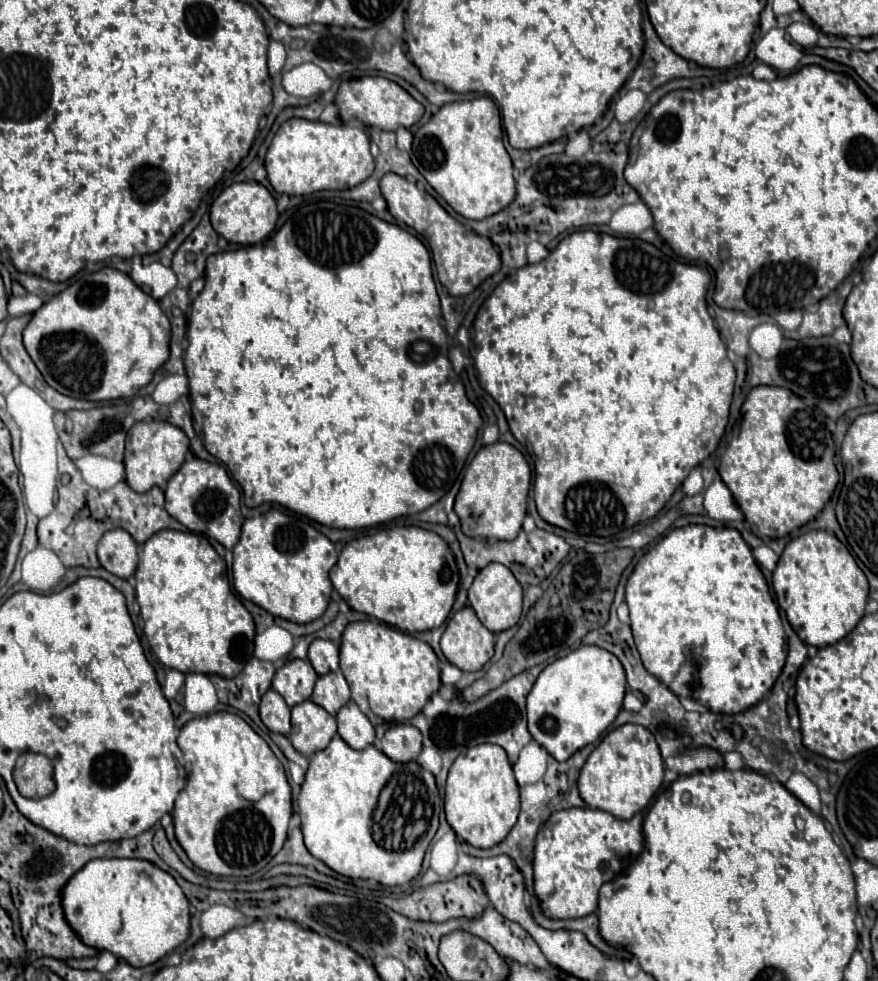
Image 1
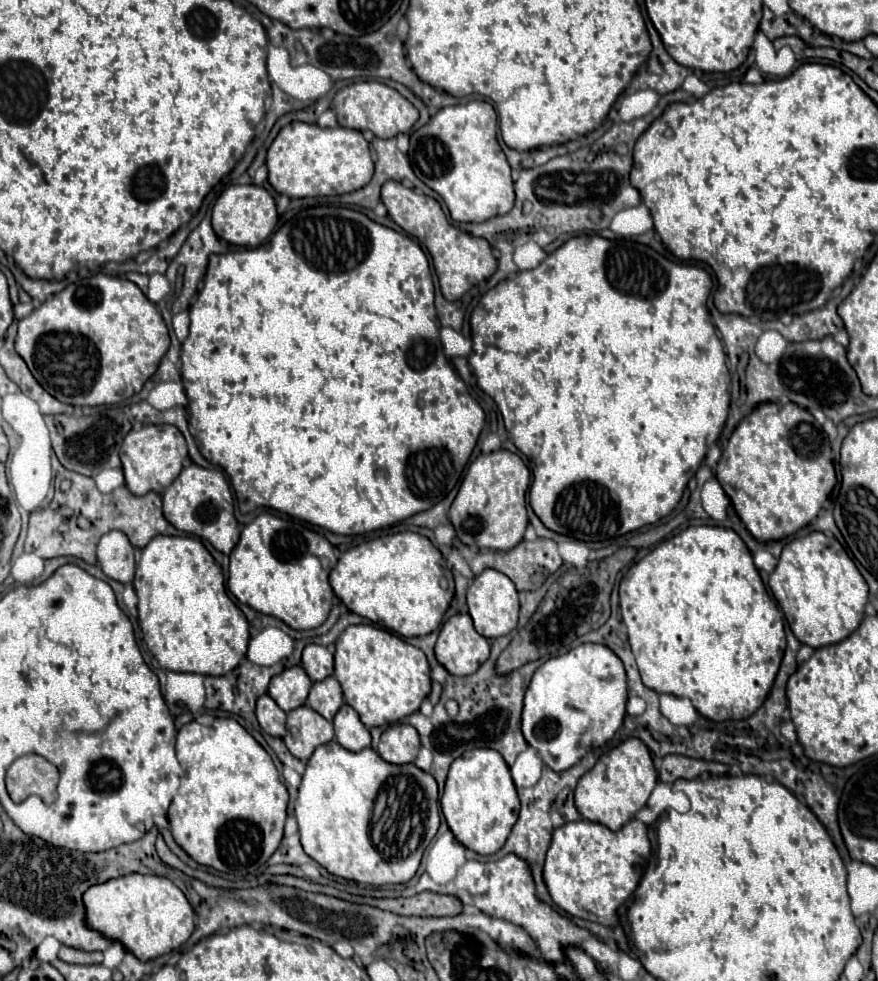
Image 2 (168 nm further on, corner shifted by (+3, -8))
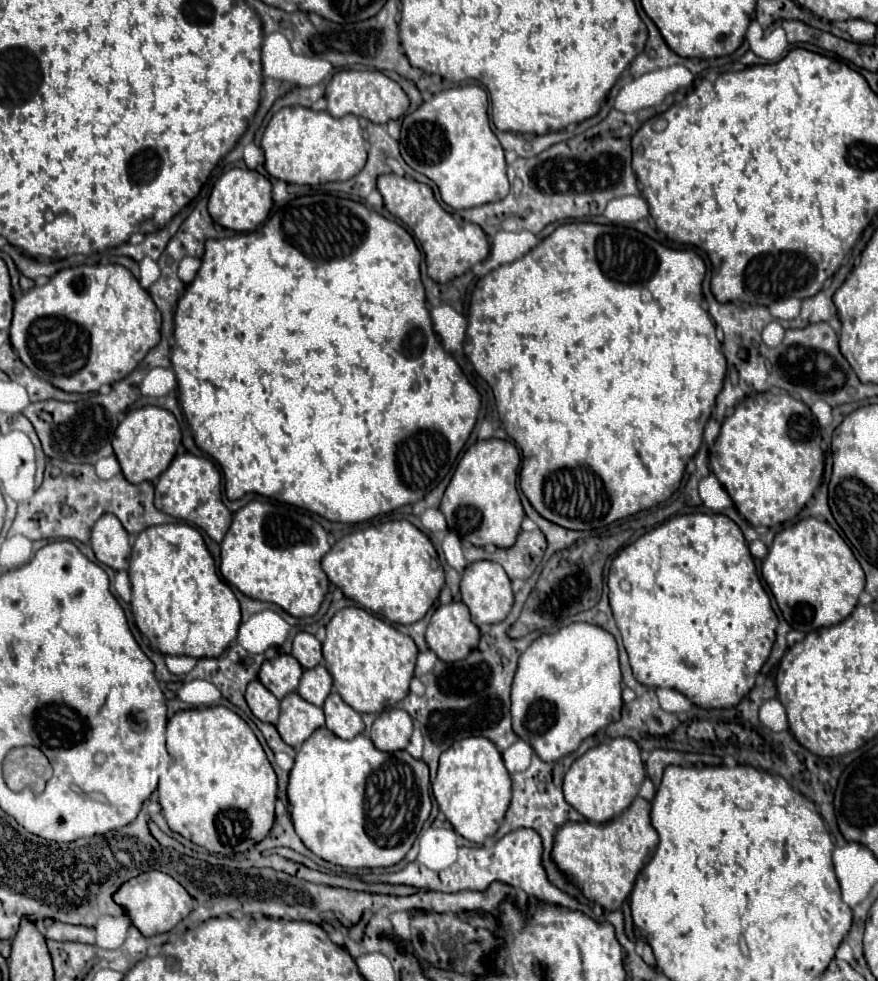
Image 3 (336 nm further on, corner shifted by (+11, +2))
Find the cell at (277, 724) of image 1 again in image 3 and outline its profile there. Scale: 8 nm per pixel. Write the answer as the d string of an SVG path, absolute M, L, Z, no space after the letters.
M252 680L248 684L248 688L246 688L246 702L248 702L252 714L258 720L276 724L278 712L280 712L280 700L276 696L272 696L272 692L268 692L268 688L264 688L260 684L260 680Z

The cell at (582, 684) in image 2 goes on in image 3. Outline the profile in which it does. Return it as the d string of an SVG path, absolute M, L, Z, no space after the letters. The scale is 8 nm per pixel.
M574 622L554 634L542 634L518 658L518 670L512 682L512 728L526 740L544 762L556 762L572 754L584 738L620 720L622 710L622 674L618 664L618 646L610 632L588 622Z

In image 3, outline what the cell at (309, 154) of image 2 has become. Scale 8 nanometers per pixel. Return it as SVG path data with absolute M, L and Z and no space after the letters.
M288 106L272 116L262 136L262 150L268 174L292 184L314 186L350 180L366 164L366 140L356 116L334 118L328 112L314 112L304 106Z

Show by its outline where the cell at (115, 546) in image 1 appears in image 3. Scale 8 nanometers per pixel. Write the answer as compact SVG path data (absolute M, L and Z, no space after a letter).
M112 514L100 516L100 520L92 528L92 550L98 562L114 568L126 570L130 562L130 542L128 532L120 524L120 520Z

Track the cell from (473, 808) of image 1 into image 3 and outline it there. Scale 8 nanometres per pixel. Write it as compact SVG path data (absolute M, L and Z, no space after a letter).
M470 736L454 742L440 756L432 792L452 828L466 840L482 844L502 824L512 798L512 784L498 748L484 736Z

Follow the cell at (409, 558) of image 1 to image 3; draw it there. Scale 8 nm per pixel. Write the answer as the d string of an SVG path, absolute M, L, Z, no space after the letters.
M408 520L382 522L340 538L322 558L322 570L344 596L394 624L422 620L444 586L444 570L434 544Z

